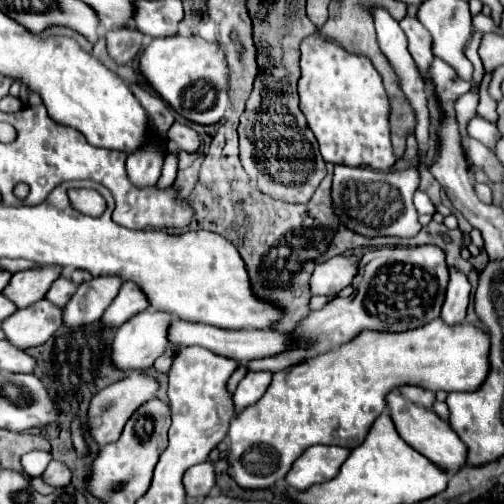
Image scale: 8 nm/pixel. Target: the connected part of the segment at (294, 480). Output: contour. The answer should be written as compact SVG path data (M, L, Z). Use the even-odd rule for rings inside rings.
M310 446L292 464L286 482L294 490L308 490L314 484L334 478L348 456L350 448L344 446Z

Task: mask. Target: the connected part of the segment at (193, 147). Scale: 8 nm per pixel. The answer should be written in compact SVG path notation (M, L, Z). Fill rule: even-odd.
M174 122L168 130L168 138L180 148L180 150L186 150L186 152L198 152L200 148L200 136L186 124L182 122Z

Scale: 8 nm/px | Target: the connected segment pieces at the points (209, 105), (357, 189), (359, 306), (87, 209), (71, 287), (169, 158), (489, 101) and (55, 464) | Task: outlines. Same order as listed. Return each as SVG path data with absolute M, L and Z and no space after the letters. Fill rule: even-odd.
M162 36L154 38L140 56L140 72L152 88L186 120L196 124L216 124L230 108L230 70L220 44L200 36Z
M334 166L334 210L342 216L348 228L354 228L364 236L400 236L412 238L420 232L418 212L412 204L412 196L418 190L418 168L406 168L402 172L374 172L370 168L346 168Z
M428 244L402 250L396 248L360 266L360 272L352 284L354 296L334 298L322 310L310 312L310 316L298 326L302 328L302 332L306 332L306 336L316 340L316 346L312 346L312 350L294 352L294 356L270 356L266 360L252 360L248 362L248 368L252 372L254 370L278 372L316 354L334 350L340 344L350 342L364 330L404 332L410 328L420 328L440 316L446 284L448 284L448 264L444 252L438 246Z
M70 190L70 202L78 212L88 214L88 216L102 216L106 210L106 200L96 192L96 190Z
M58 278L58 280L52 284L52 288L50 288L50 292L46 294L46 298L48 298L52 304L58 304L60 308L64 308L66 302L70 300L70 296L76 292L76 288L78 288L78 284L74 284L70 278Z
M170 152L166 154L162 176L158 180L158 188L168 188L176 180L176 172L178 172L178 152Z
M488 72L482 80L482 86L480 86L480 104L478 104L478 114L484 116L486 120L490 122L496 122L498 120L498 112L496 112L496 100L488 94L488 84L490 84L490 78L492 78L492 72Z
M52 460L46 468L46 472L42 474L44 482L58 488L58 486L66 486L70 484L70 478L72 478L72 472L70 468L64 464L64 462L58 462L58 460Z

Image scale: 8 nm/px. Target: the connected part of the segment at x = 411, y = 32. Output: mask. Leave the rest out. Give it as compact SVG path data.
M404 16L400 20L400 26L402 26L404 34L408 36L408 50L410 50L412 58L414 58L414 62L418 64L418 70L426 72L434 58L430 32L412 16Z

